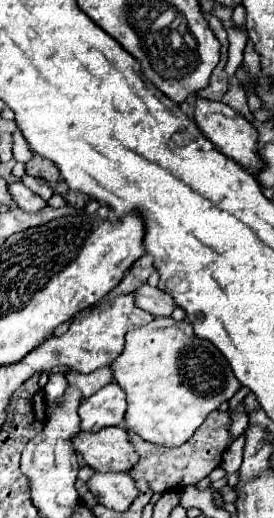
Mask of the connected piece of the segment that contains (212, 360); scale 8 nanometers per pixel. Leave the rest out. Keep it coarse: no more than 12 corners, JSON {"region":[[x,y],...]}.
{"region":[[187,320],[129,330],[125,430],[177,448],[241,388]]}

